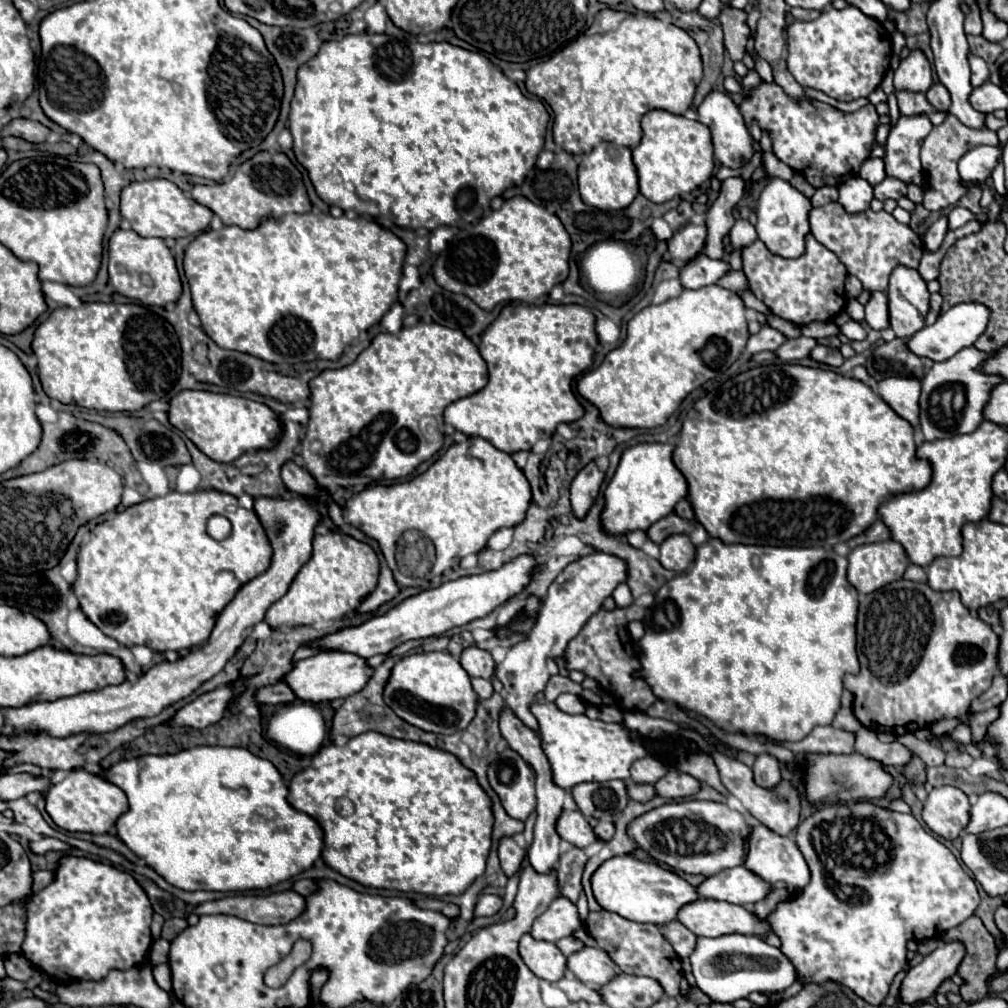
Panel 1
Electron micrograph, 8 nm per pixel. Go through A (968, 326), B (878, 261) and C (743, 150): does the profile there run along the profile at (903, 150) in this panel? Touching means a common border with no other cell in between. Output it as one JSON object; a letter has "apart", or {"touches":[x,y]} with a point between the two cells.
{"A":"apart","B":"apart","C":"apart"}

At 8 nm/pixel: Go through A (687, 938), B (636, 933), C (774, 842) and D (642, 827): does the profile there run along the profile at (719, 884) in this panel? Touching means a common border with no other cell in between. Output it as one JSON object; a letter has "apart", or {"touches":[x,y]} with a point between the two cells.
{"A":"apart","B":"apart","C":{"touches":[756,874]},"D":{"touches":[724,869]}}

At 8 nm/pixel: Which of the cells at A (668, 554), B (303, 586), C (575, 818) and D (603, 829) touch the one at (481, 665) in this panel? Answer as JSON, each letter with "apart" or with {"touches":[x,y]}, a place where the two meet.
{"A":"apart","B":"apart","C":"apart","D":"apart"}

